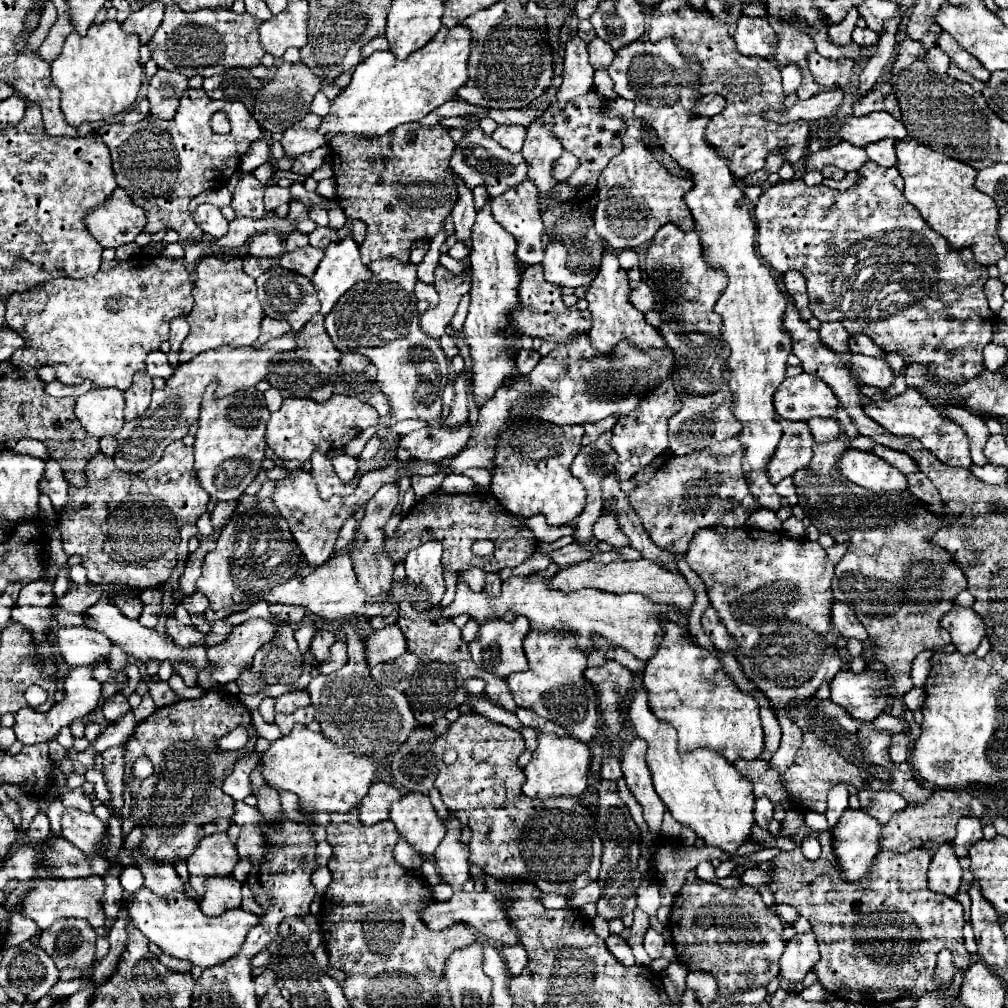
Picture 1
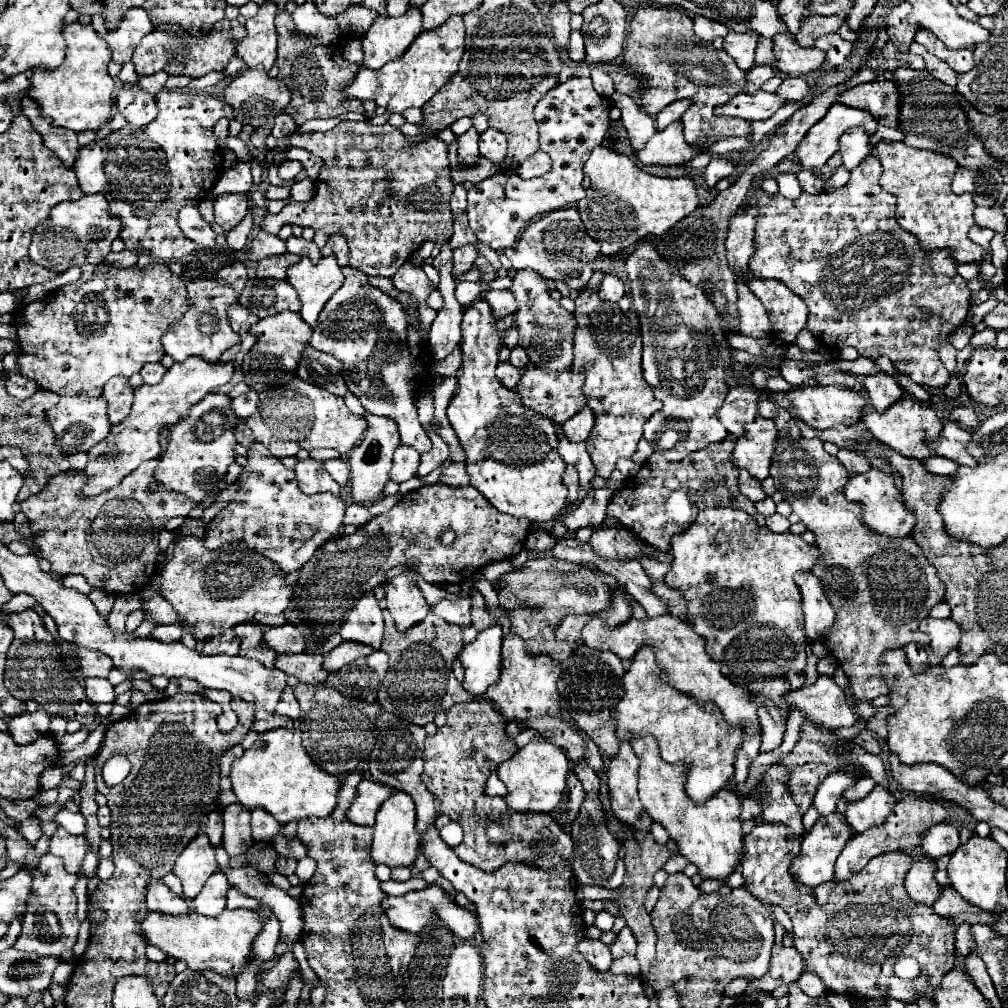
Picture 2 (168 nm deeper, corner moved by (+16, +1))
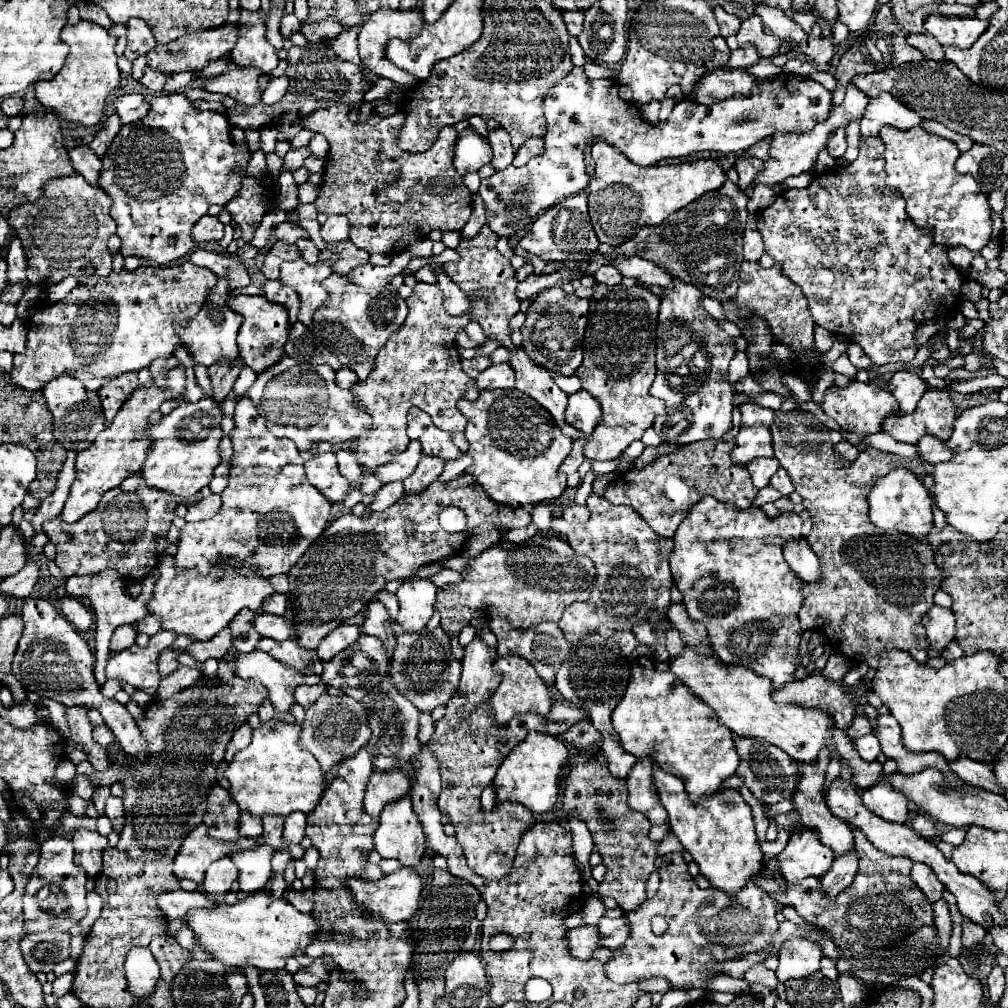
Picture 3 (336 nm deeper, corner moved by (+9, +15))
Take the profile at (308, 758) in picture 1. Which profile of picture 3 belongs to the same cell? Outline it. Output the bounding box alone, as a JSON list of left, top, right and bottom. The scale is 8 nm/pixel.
[225,719,325,817]

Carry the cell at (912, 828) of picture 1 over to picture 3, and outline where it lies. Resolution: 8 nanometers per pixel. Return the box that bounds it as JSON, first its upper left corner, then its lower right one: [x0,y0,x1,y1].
[821,853,857,897]

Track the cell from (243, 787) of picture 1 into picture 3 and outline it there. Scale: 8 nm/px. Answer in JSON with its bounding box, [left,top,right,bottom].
[225,723,251,763]

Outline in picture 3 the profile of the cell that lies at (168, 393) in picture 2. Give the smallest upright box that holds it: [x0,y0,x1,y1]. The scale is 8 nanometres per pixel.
[59,365,185,523]

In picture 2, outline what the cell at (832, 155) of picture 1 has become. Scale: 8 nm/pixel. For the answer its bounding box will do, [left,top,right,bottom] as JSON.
[840,127,870,171]

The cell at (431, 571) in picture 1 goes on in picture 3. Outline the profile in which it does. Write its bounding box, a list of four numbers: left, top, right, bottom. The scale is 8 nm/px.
[395,577,437,633]

